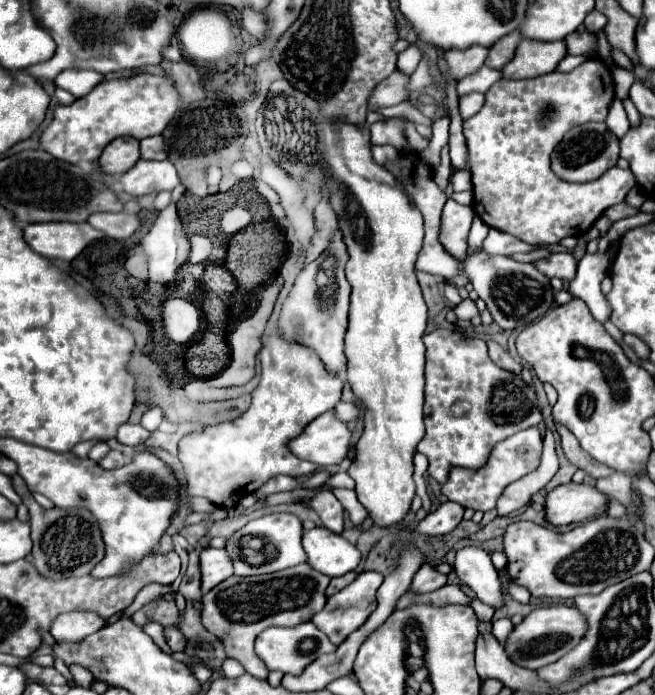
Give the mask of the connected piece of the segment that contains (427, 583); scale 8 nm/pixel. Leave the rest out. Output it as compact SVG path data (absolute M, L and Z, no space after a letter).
M422 564L420 570L414 574L412 578L412 586L410 586L410 592L414 594L424 594L424 592L432 592L432 590L438 590L446 584L446 576L444 574L438 574L434 570L434 564Z

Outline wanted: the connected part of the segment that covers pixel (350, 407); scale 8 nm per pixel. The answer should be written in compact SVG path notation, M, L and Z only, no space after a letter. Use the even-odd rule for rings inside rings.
M340 402L340 404L336 406L336 414L338 414L344 422L356 422L358 416L360 416L360 412L362 412L362 408L360 408L360 404L356 404L356 402Z

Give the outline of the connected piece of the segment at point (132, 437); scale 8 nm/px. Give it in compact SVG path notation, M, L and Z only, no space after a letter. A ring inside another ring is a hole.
M122 424L122 426L118 428L118 434L116 434L116 438L118 438L122 444L128 444L128 446L144 444L148 436L150 436L150 432L148 432L146 428L142 428L140 424Z

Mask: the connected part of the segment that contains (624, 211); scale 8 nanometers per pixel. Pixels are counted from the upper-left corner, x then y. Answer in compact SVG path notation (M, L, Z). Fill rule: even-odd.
M616 204L616 206L612 206L612 208L608 208L606 210L606 214L612 218L612 220L620 220L620 218L626 218L626 216L634 216L638 210L636 208L632 208L632 206L628 206L628 204Z

